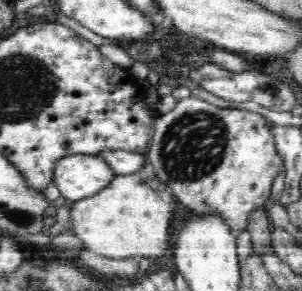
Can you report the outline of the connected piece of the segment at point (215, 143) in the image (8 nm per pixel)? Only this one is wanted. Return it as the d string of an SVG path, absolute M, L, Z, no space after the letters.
M191 95L186 99L180 99L174 109L170 109L168 113L160 116L158 123L156 123L154 143L152 143L152 148L148 152L150 165L155 172L156 178L173 192L180 204L182 203L182 205L190 209L192 217L209 218L212 216L220 218L230 228L231 235L235 239L238 239L238 237L242 237L242 233L249 231L249 221L252 213L260 208L266 208L267 201L270 199L270 191L272 191L274 179L280 177L280 175L286 176L286 161L280 156L280 151L278 151L278 142L276 142L276 130L274 130L274 127L276 125L266 115L262 115L262 113L246 111L246 109L240 109L240 107L218 107L214 103L207 103Z

